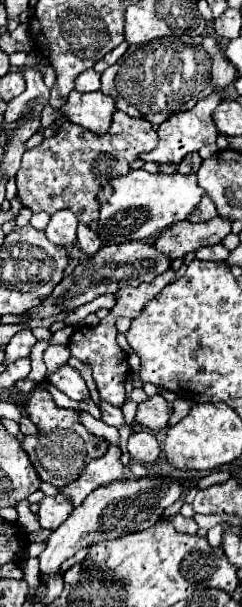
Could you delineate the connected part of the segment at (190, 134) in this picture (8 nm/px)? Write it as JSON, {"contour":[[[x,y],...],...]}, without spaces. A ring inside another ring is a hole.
{"contour":[[[223,91],[201,99],[191,111],[171,115],[171,119],[167,119],[167,123],[161,123],[159,129],[157,129],[159,145],[155,147],[155,151],[149,151],[147,155],[139,155],[139,159],[153,161],[153,163],[179,163],[185,155],[189,155],[193,151],[199,151],[203,145],[215,143],[217,129],[215,129],[215,123],[211,119],[211,113],[221,103],[221,99],[223,99]]]}

